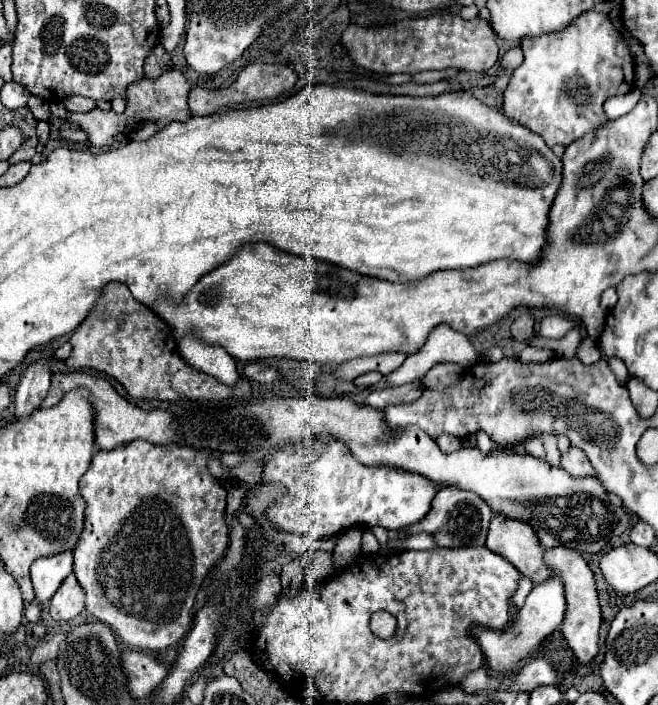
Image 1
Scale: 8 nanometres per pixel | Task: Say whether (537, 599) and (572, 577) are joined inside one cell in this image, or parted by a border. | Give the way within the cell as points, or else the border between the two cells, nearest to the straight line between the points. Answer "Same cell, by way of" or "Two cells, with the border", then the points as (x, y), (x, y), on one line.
Two cells, with the border (552, 572), (556, 572), (556, 574), (559, 574), (560, 578), (563, 580), (564, 594), (566, 599), (565, 618), (563, 624), (560, 626), (559, 629)

